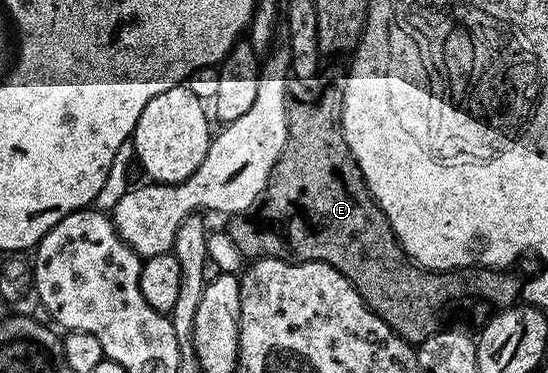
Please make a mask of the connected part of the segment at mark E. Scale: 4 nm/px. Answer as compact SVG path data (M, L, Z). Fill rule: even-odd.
M336 84L331 86L316 102L295 102L292 101L287 108L287 143L281 152L281 156L277 160L277 164L273 168L273 172L267 181L267 188L263 192L261 201L254 207L253 213L244 212L236 214L230 219L231 222L225 226L225 233L231 237L233 244L237 244L237 248L242 252L244 259L258 260L260 258L281 258L284 260L294 260L297 262L324 262L333 268L337 268L337 272L341 272L341 276L345 276L345 280L349 280L349 284L353 284L353 288L361 296L361 300L365 300L365 304L375 315L381 320L385 320L385 324L389 324L389 328L393 328L393 332L401 335L406 342L418 344L424 342L429 336L438 334L440 330L448 325L447 322L454 316L458 310L468 310L471 314L479 314L484 310L484 315L490 316L500 310L507 310L510 306L516 305L520 301L521 278L507 268L488 268L486 266L474 265L470 268L461 270L426 270L424 266L419 266L411 261L411 258L401 248L401 244L396 240L393 228L389 224L389 220L385 216L385 212L381 212L381 208L375 203L374 198L367 191L367 185L363 179L361 168L351 156L351 149L347 146L347 141L343 135L343 88L342 85Z

